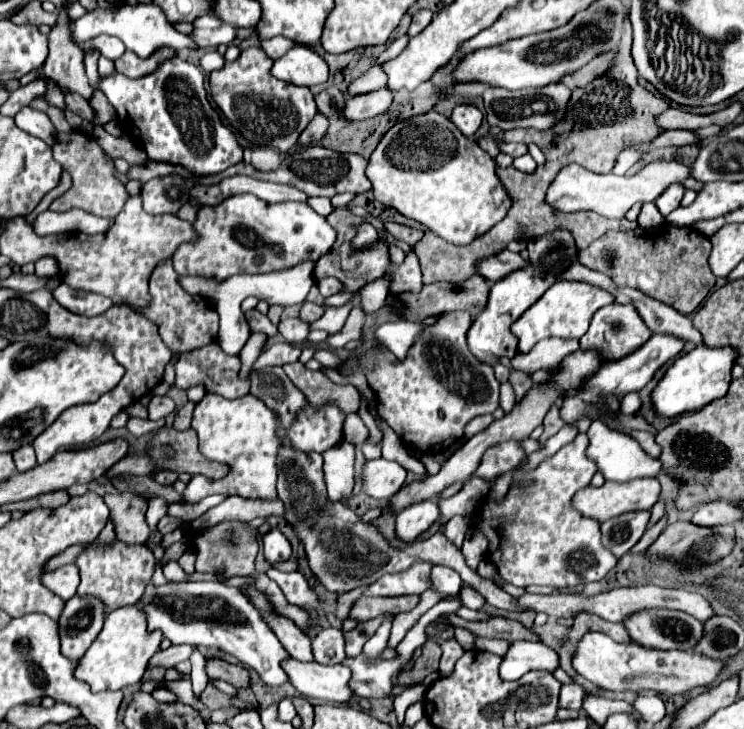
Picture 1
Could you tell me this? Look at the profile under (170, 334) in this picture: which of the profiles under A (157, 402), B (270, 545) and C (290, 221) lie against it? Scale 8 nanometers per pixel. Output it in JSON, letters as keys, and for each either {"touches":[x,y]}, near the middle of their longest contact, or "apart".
{"A":"apart","B":"apart","C":{"touches":[173,267]}}

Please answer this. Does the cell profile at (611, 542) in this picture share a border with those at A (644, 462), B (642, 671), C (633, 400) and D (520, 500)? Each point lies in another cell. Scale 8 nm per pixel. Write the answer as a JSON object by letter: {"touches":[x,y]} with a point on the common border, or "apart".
{"A":"apart","B":"apart","C":"apart","D":{"touches":[604,546]}}

